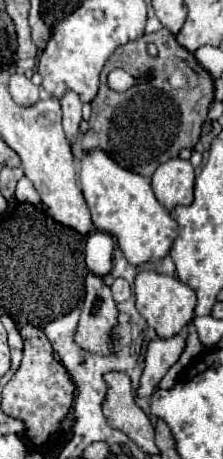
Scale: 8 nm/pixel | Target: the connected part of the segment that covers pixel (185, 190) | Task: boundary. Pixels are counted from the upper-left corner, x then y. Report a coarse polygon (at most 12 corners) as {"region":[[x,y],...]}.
{"region":[[174,158],[156,168],[154,196],[162,206],[194,200],[194,168]]}

